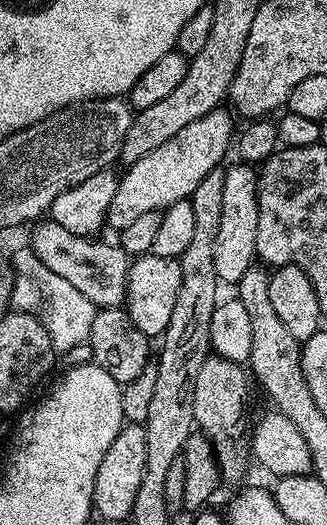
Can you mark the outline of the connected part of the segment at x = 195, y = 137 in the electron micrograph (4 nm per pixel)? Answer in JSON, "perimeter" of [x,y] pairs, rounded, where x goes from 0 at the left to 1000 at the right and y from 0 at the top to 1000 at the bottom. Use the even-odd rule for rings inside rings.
{"perimeter":[[[667,206],[633,213],[633,221],[609,221],[609,229],[584,229],[584,236],[572,236],[572,244],[547,244],[547,251],[535,251],[511,274],[486,274],[486,282],[450,290],[437,305],[391,318],[379,326],[385,331],[367,333],[352,373],[339,373],[339,396],[327,396],[321,419],[330,436],[364,442],[428,408],[477,400],[502,404],[547,381],[587,379],[609,343],[621,343],[633,328],[667,322],[688,291],[706,286],[719,248],[713,251],[716,219],[703,217],[688,206]]]}

